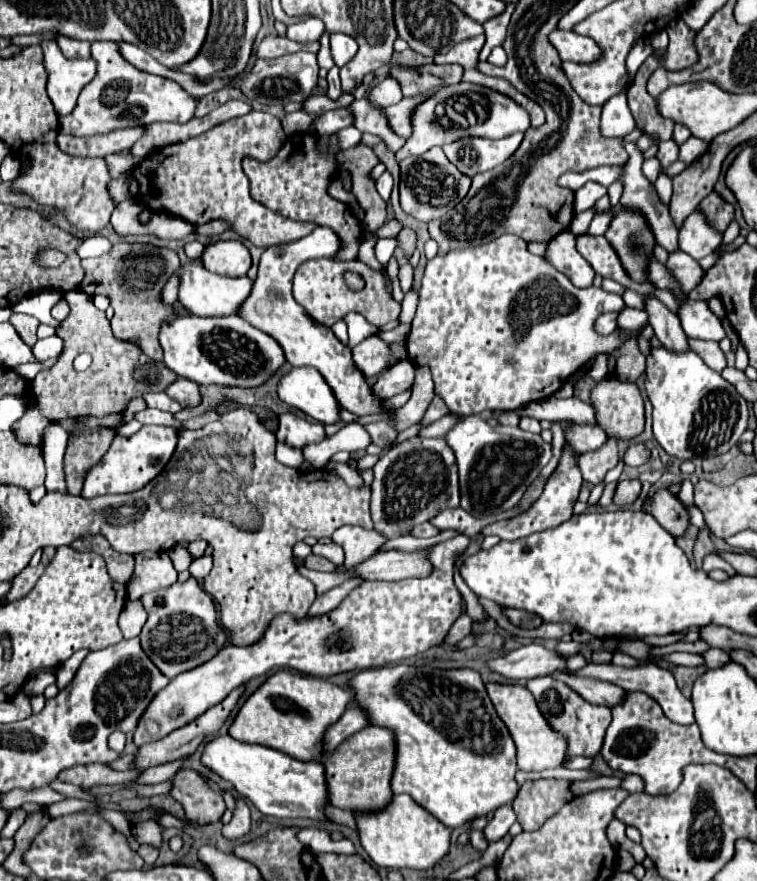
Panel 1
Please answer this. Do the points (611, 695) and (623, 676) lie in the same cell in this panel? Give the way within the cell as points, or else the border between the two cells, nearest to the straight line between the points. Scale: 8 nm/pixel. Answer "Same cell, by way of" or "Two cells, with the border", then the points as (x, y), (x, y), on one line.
Two cells, with the border (560, 671), (564, 672), (564, 674), (571, 674), (580, 678), (606, 681), (622, 687), (622, 690), (626, 692)

